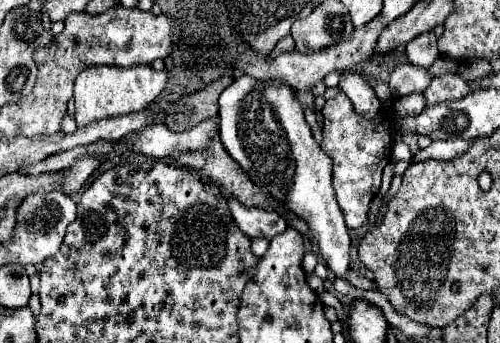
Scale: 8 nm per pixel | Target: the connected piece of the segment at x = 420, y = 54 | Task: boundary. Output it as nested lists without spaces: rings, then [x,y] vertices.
[[[422,33],[406,45],[408,61],[412,65],[424,67],[424,69],[428,69],[438,55],[440,55],[440,51],[436,47],[436,35],[434,33]]]

